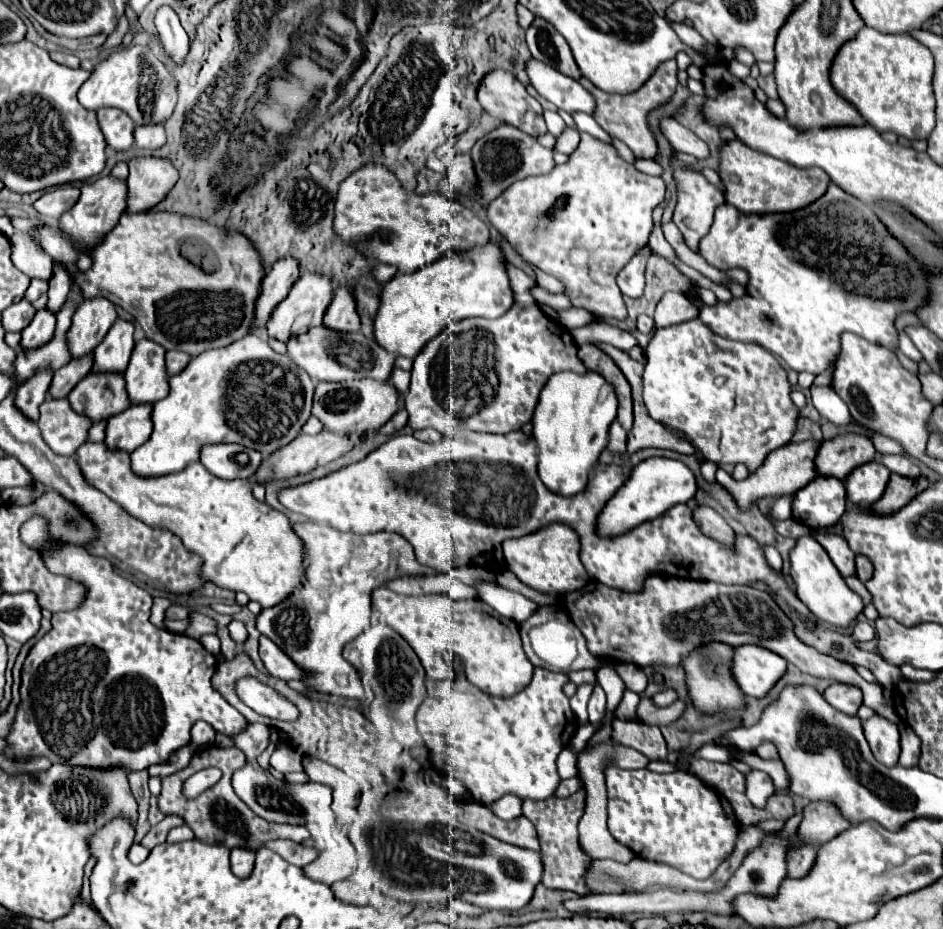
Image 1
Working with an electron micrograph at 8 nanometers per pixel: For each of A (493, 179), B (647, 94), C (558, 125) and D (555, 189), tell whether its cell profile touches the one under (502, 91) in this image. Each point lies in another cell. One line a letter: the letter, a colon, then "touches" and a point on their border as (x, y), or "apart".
A: touches (519, 129)
B: apart
C: touches (545, 122)
D: apart

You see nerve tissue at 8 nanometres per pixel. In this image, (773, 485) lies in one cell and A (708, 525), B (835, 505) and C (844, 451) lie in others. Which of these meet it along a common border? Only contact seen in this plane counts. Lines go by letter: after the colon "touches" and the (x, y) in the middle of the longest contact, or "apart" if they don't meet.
A: apart
B: touches (806, 484)
C: touches (815, 457)

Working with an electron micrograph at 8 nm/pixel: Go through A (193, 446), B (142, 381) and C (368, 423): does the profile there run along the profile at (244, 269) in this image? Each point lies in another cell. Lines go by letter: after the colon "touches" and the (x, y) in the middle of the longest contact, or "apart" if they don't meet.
A: touches (223, 346)
B: touches (157, 343)
C: apart

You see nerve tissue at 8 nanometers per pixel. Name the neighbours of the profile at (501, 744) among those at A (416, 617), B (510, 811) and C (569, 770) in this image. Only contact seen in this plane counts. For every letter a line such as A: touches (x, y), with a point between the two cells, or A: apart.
A: touches (502, 696)
B: touches (505, 795)
C: touches (556, 764)

